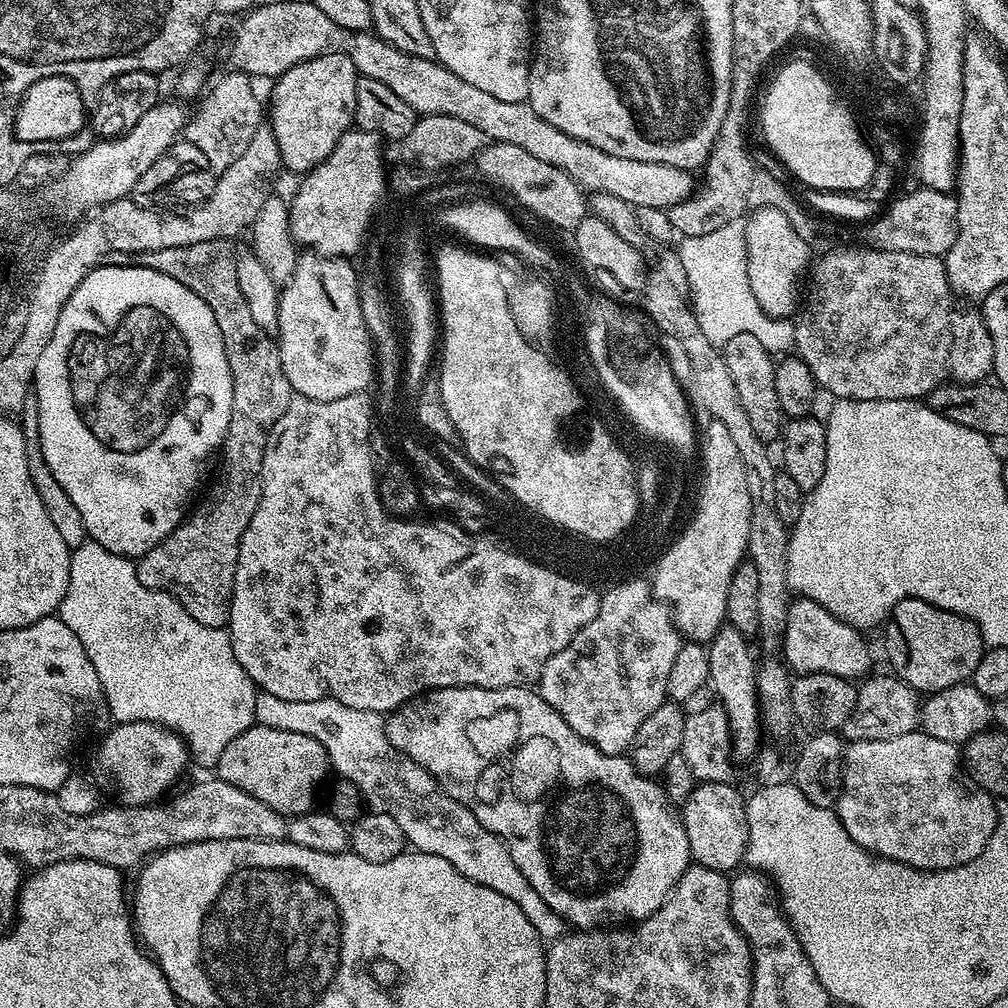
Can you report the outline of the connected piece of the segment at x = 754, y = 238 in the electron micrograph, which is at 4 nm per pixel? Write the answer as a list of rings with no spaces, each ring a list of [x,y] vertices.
[[[757,207],[747,217],[744,237],[746,238],[746,272],[750,278],[750,290],[754,290],[754,298],[758,298],[758,306],[762,306],[767,316],[791,317],[793,315],[791,312],[797,311],[802,300],[800,279],[803,276],[805,279],[810,268],[809,241],[798,236],[786,214],[781,210],[767,207]]]

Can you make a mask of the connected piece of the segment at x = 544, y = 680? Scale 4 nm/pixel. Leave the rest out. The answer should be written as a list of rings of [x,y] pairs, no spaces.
[[[628,584],[628,587],[620,588],[614,586],[609,592],[603,593],[599,614],[589,624],[582,626],[582,630],[578,630],[578,634],[574,634],[572,641],[562,650],[558,650],[558,654],[554,654],[554,658],[550,658],[550,662],[546,662],[538,681],[539,694],[564,719],[566,726],[570,726],[570,730],[574,730],[574,734],[578,734],[583,740],[590,742],[606,754],[619,756],[631,749],[634,738],[638,734],[638,726],[642,726],[642,722],[646,722],[646,718],[650,718],[650,714],[654,714],[654,710],[658,710],[658,706],[662,706],[668,700],[670,666],[674,666],[674,658],[678,658],[681,643],[682,637],[676,629],[676,624],[672,621],[671,608],[651,601],[651,596],[648,596],[648,591],[643,584]]]

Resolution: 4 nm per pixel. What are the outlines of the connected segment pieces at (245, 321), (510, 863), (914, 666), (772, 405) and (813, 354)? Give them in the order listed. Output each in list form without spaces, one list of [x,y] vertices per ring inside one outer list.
[[[215,240],[153,252],[115,252],[107,258],[113,268],[149,268],[182,282],[182,286],[194,290],[194,294],[210,306],[214,322],[218,322],[218,334],[222,334],[222,346],[232,375],[232,409],[219,457],[220,473],[204,504],[197,503],[180,527],[135,561],[142,586],[175,596],[194,622],[211,628],[224,628],[230,618],[242,534],[246,534],[246,526],[250,526],[250,518],[254,518],[254,510],[258,510],[262,498],[266,442],[270,430],[274,430],[274,422],[286,414],[286,406],[290,406],[294,395],[290,378],[286,378],[286,370],[282,370],[279,343],[254,322],[246,297],[238,286],[236,256],[228,247],[225,241]]]
[[[260,692],[254,702],[254,721],[262,726],[270,726],[270,730],[290,730],[294,734],[306,734],[314,738],[326,750],[328,763],[334,769],[337,777],[354,782],[358,790],[364,796],[364,803],[373,812],[390,814],[398,826],[402,826],[404,839],[417,852],[426,854],[438,854],[438,858],[446,858],[454,870],[458,870],[466,878],[478,882],[482,886],[490,886],[490,890],[498,890],[498,894],[506,894],[518,906],[522,906],[522,914],[530,918],[530,926],[539,934],[545,942],[560,939],[565,935],[566,925],[563,918],[554,914],[538,894],[526,882],[522,870],[514,866],[514,858],[510,858],[508,848],[504,841],[498,839],[462,802],[450,798],[434,777],[425,768],[418,766],[406,754],[402,754],[394,746],[390,746],[390,738],[386,738],[384,729],[385,717],[378,712],[366,710],[354,710],[354,706],[342,706],[342,702],[331,698],[315,700],[314,702],[286,702],[286,698],[278,698],[269,692]]]
[[[921,600],[898,602],[898,606],[894,606],[891,617],[887,621],[887,628],[888,660],[892,663],[891,671],[921,694],[941,692],[950,686],[958,686],[971,681],[974,670],[986,651],[982,634],[974,622]]]
[[[738,334],[730,338],[722,346],[722,355],[726,362],[726,370],[730,370],[730,378],[734,381],[734,390],[738,390],[738,399],[742,402],[742,410],[746,410],[746,418],[750,418],[750,426],[754,426],[754,434],[766,442],[779,437],[786,417],[778,406],[778,390],[774,390],[774,374],[776,364],[773,353],[758,342],[751,334]]]
[[[867,246],[860,248],[836,248],[817,264],[815,261],[810,272],[812,289],[809,292],[807,289],[800,320],[795,321],[795,355],[810,366],[817,385],[823,391],[825,388],[832,398],[919,401],[945,383],[948,376],[954,293],[943,259],[905,252],[879,252]]]

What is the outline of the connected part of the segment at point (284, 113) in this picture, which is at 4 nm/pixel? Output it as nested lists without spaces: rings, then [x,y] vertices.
[[[331,52],[310,58],[275,77],[270,123],[278,142],[280,163],[287,171],[289,168],[292,172],[307,174],[311,168],[318,167],[353,127],[357,75],[350,58]]]

